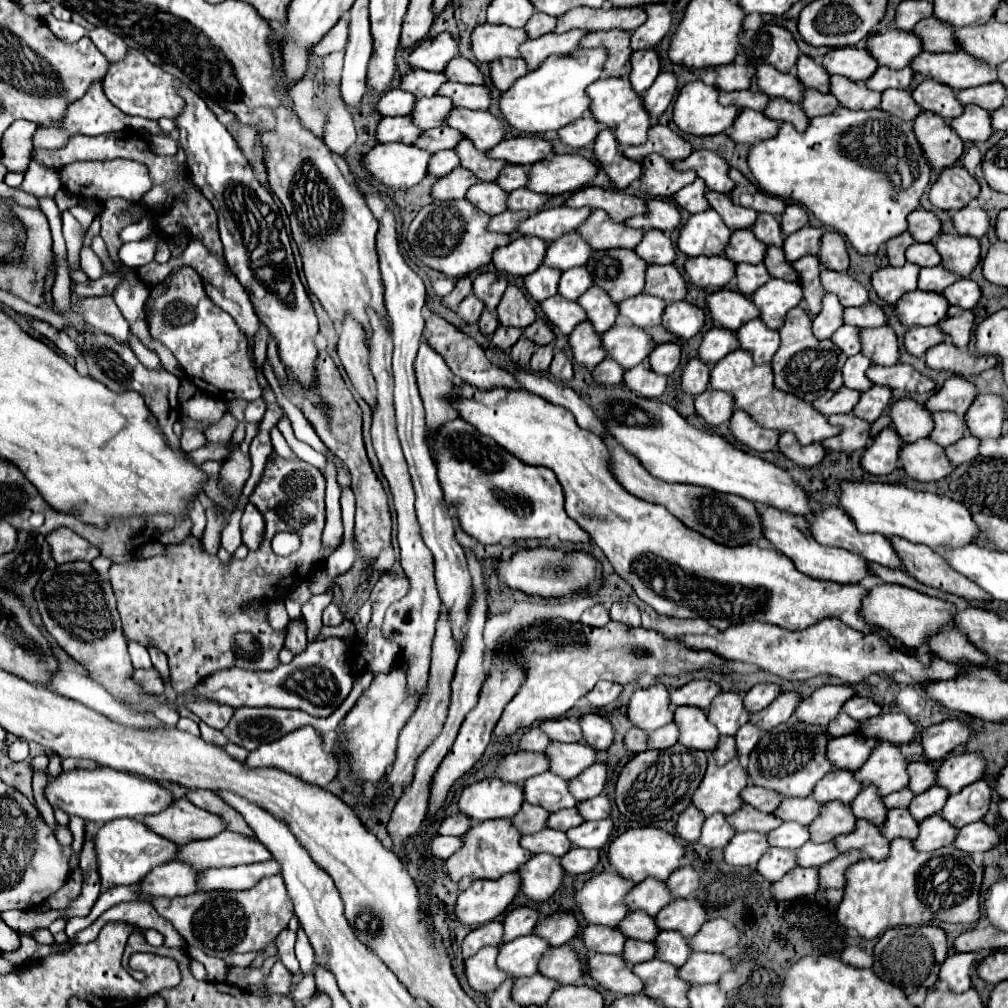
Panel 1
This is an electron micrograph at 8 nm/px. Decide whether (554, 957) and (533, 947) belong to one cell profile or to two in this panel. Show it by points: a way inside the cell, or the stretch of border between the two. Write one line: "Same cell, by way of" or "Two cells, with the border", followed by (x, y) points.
Two cells, with the border (537, 973), (539, 960), (541, 959), (541, 956), (543, 956), (543, 954), (545, 953), (545, 950), (547, 950), (547, 948), (550, 947)

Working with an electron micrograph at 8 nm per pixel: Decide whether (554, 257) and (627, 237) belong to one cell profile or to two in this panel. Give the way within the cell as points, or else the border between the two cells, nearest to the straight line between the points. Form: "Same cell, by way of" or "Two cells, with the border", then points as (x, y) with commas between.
Two cells, with the border (576, 231), (579, 236), (584, 237), (585, 242), (594, 251)

